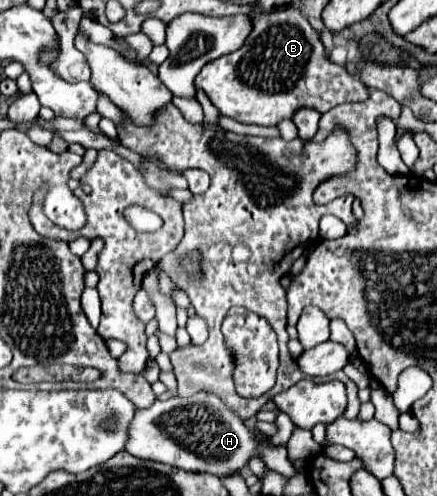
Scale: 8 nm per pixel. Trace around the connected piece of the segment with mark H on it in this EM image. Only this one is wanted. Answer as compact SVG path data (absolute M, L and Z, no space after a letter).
M199 392L193 398L173 396L165 402L155 400L153 406L149 406L145 410L135 410L135 416L129 422L129 430L127 430L129 440L125 444L125 450L141 460L165 462L165 464L171 464L171 466L177 466L183 470L203 470L203 472L211 472L211 474L223 478L225 474L233 474L237 470L247 468L247 462L251 456L259 456L257 446L255 446L257 432L259 432L257 428L247 426L219 398L213 398L211 394Z

